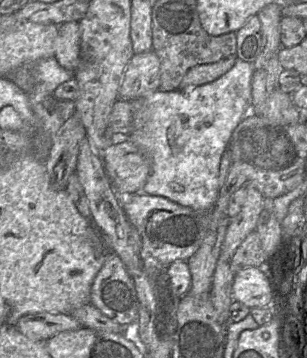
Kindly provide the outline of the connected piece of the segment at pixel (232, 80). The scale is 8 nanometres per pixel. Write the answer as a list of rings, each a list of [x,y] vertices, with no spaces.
[[[236,59],[234,66],[213,82],[189,90],[156,90],[131,100],[133,129],[127,140],[148,158],[150,175],[141,192],[165,197],[198,212],[209,210],[219,194],[219,169],[233,130],[252,108],[254,65]]]

